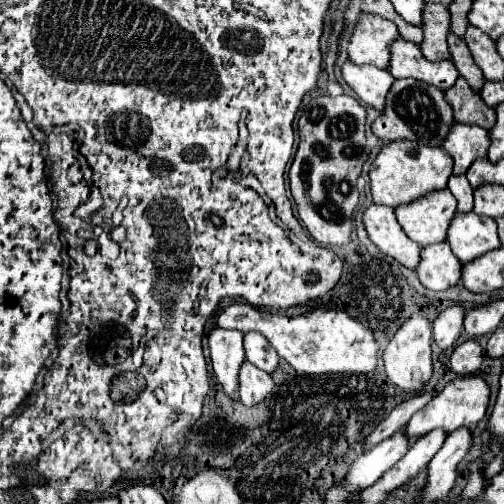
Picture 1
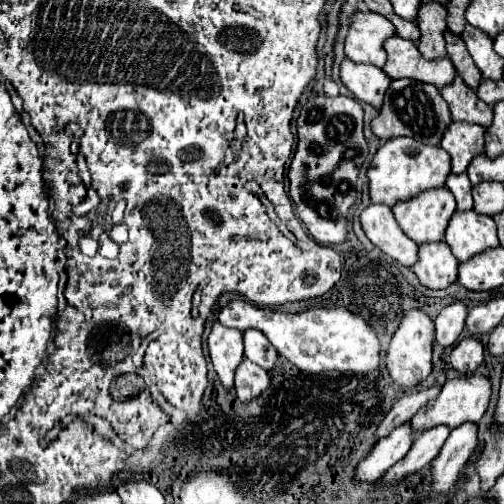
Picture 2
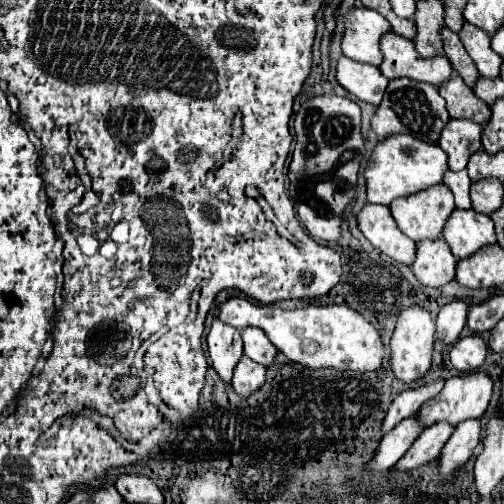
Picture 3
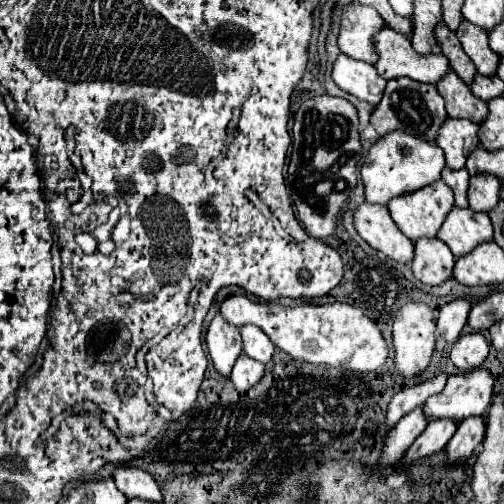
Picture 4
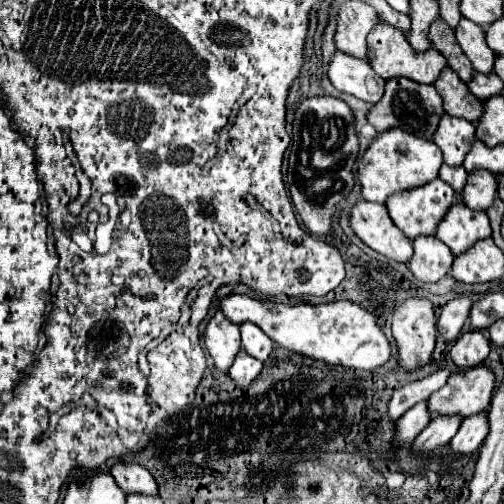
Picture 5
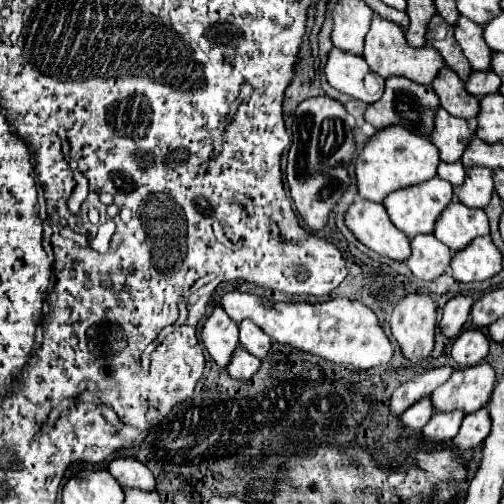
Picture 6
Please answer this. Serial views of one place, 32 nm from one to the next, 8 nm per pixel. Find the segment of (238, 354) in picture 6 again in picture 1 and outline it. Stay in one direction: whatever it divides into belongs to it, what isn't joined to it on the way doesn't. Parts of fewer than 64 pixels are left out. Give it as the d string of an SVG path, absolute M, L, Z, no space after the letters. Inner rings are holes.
M244 362L240 368L240 402L244 406L256 406L272 392L274 382L272 376L264 370Z

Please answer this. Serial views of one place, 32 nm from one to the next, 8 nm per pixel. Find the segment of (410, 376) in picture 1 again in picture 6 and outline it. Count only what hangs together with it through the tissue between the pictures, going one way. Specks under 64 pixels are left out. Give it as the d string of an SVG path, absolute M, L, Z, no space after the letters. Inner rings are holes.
M406 296L394 308L390 324L406 362L416 364L430 356L436 334L436 304L428 296Z

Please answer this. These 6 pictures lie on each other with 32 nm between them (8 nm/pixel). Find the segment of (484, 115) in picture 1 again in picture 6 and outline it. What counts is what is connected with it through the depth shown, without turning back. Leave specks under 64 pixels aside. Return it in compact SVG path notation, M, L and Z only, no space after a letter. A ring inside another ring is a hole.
M444 66L438 72L436 80L432 82L432 88L436 90L436 94L442 102L442 108L448 114L464 118L464 120L478 118L478 114L480 114L478 98L468 94L468 90L464 88L464 82L448 66Z

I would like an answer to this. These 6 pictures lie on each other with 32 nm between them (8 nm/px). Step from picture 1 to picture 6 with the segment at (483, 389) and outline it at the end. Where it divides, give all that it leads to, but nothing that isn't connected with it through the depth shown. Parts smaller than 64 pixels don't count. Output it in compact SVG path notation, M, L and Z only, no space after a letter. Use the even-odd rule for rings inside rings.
M482 362L464 370L456 370L446 384L432 392L430 400L436 412L462 410L464 414L470 414L488 404L494 382L494 368Z

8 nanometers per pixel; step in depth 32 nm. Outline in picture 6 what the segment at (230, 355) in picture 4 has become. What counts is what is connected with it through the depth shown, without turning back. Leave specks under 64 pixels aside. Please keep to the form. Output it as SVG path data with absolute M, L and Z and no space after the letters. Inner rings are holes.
M220 304L214 308L212 316L202 328L202 342L220 368L226 368L226 364L230 364L234 350L240 346L238 324L226 316Z

